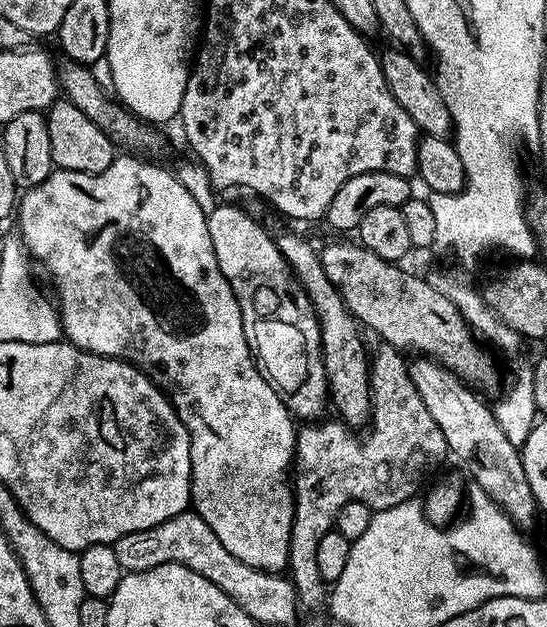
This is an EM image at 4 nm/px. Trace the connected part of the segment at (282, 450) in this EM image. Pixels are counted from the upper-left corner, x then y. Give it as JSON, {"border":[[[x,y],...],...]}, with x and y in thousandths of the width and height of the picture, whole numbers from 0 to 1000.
{"border":[[[241,246],[214,247],[177,281],[150,278],[135,271],[102,268],[69,297],[49,301],[33,319],[33,346],[37,344],[35,381],[51,399],[60,416],[80,419],[84,432],[95,439],[95,453],[102,458],[101,483],[110,499],[110,520],[122,547],[135,549],[154,561],[170,561],[176,568],[201,568],[207,574],[223,574],[254,587],[294,625],[305,632],[314,651],[329,662],[347,699],[347,730],[351,732],[349,809],[399,852],[399,864],[428,884],[450,903],[464,903],[481,912],[517,914],[527,906],[527,885],[537,826],[537,772],[530,764],[534,735],[541,726],[543,678],[527,649],[508,635],[490,601],[475,592],[473,579],[461,560],[461,550],[446,531],[442,494],[435,475],[413,450],[413,437],[391,411],[391,386],[384,386],[380,346],[356,322],[353,311],[340,303],[324,282],[291,268],[285,258],[250,252]]]}

